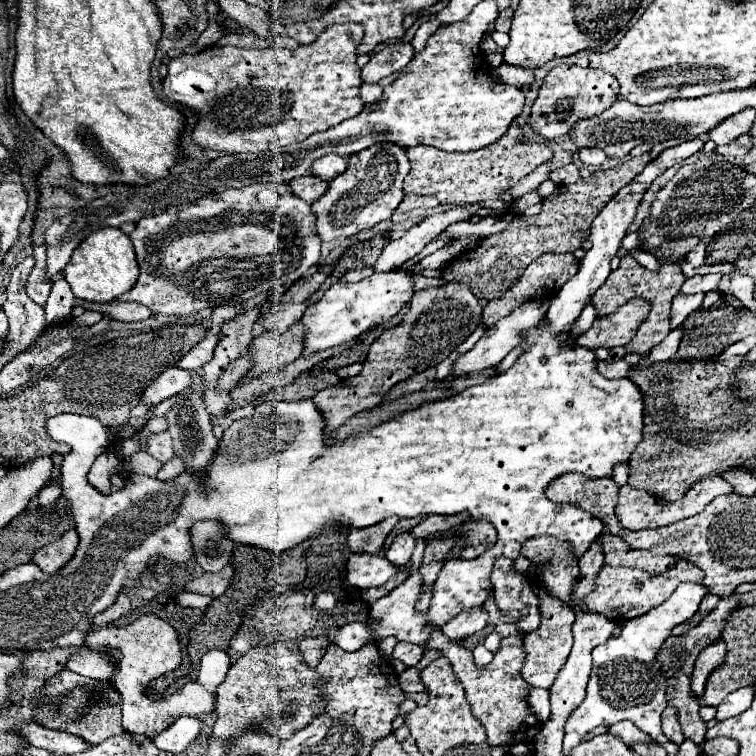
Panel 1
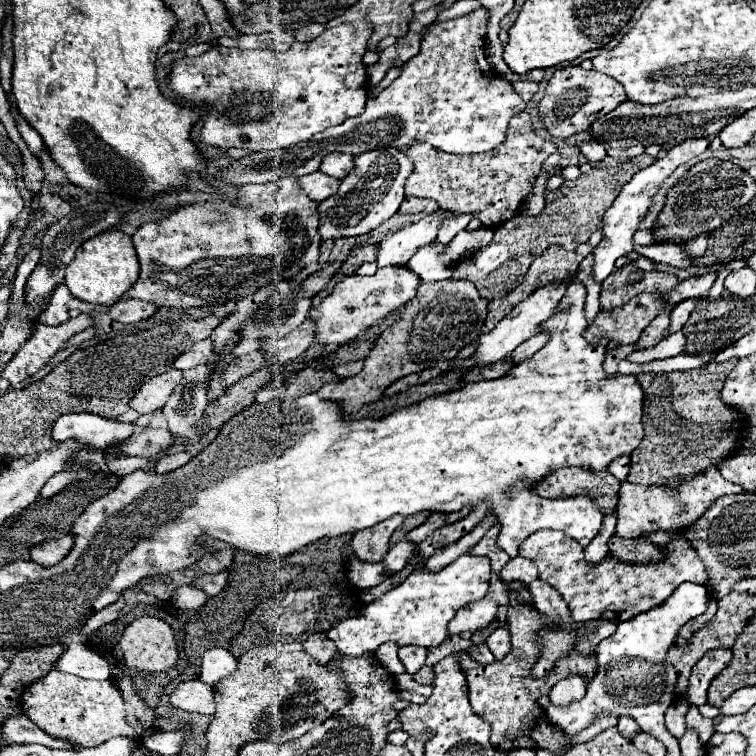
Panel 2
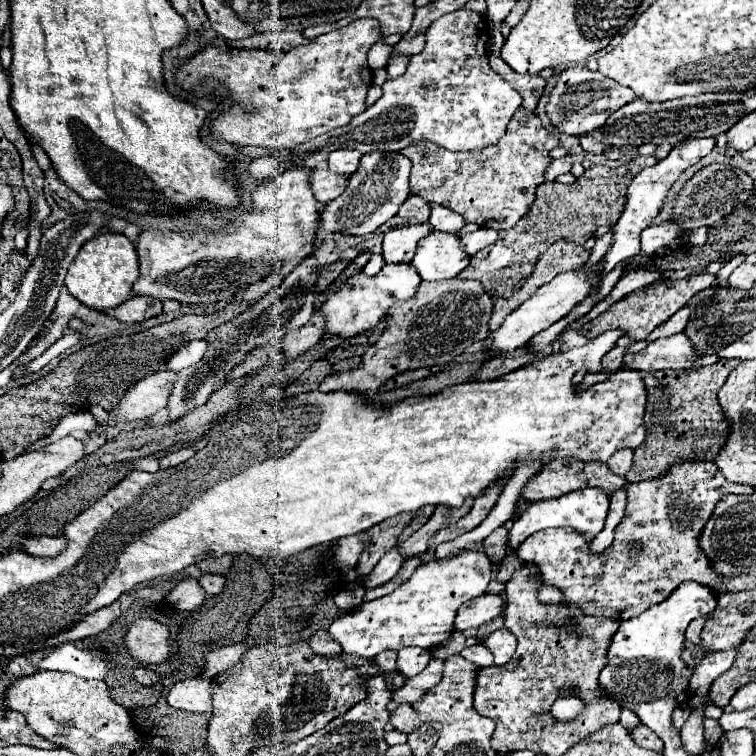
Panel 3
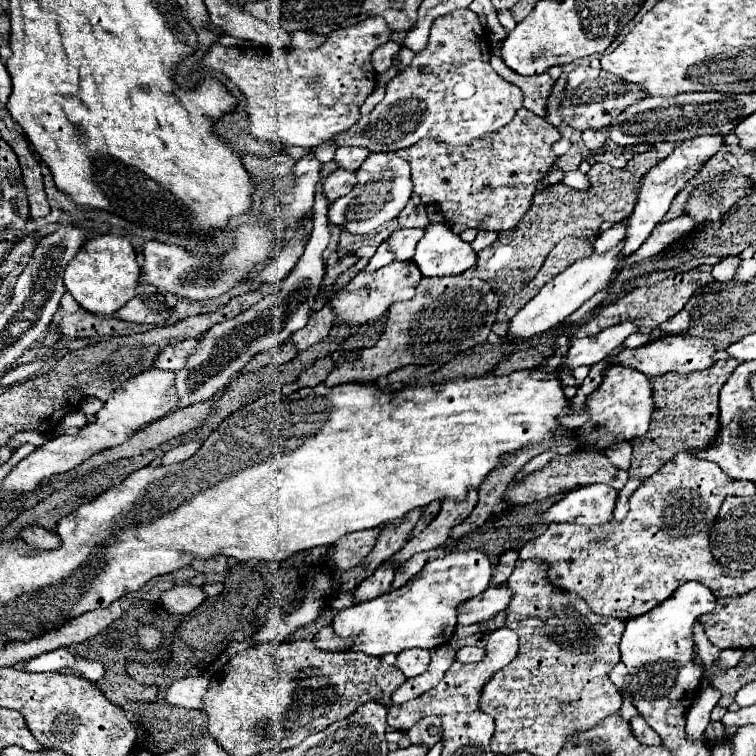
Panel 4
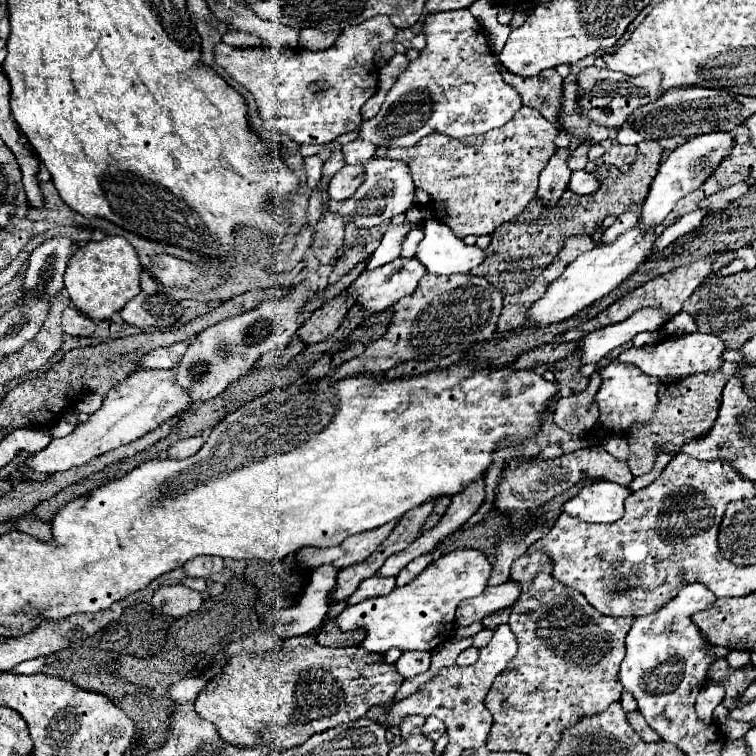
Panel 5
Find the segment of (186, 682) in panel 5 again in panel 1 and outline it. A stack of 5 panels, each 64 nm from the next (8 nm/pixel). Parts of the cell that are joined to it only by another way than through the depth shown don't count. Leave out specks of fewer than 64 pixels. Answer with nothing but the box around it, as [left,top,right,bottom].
[86,614,215,738]

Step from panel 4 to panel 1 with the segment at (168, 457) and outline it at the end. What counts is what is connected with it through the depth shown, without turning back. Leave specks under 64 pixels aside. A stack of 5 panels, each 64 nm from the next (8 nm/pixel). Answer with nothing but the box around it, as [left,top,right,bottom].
[158,458,184,480]

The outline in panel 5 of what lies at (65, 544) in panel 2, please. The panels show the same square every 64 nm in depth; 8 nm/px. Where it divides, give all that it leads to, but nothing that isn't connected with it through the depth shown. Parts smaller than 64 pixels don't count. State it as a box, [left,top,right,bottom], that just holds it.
[18,518,52,540]

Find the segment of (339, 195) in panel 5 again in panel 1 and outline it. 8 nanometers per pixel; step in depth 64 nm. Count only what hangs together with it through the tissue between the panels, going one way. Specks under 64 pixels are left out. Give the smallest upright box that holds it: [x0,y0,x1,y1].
[288,174,328,202]

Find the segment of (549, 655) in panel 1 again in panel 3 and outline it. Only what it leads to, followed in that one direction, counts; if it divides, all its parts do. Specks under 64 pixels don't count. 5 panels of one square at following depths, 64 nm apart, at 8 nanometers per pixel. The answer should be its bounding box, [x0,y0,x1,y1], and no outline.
[536,582,564,604]

